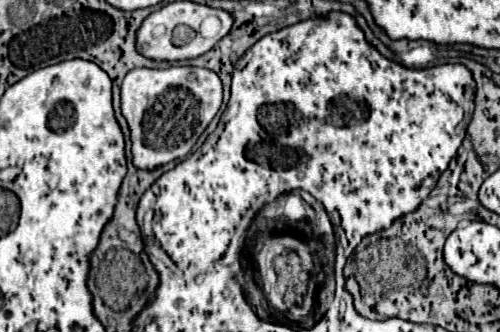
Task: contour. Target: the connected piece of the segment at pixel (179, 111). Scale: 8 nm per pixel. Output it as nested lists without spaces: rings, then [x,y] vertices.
[[[172,66],[164,70],[136,68],[122,82],[120,108],[130,128],[132,164],[138,170],[154,170],[184,158],[222,104],[222,84],[206,68]]]

